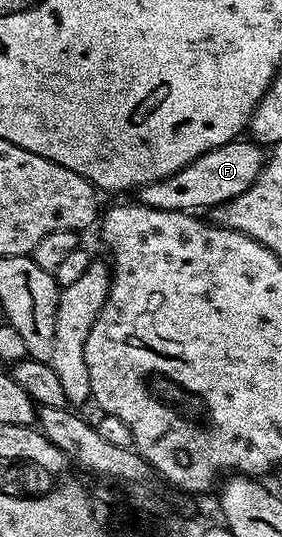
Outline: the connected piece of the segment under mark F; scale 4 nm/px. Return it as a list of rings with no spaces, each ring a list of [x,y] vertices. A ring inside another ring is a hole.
[[[236,140],[221,148],[205,152],[173,176],[162,178],[137,191],[138,201],[149,208],[162,210],[185,210],[188,212],[211,212],[216,206],[224,206],[229,200],[241,196],[257,180],[263,171],[265,150],[254,140]]]

